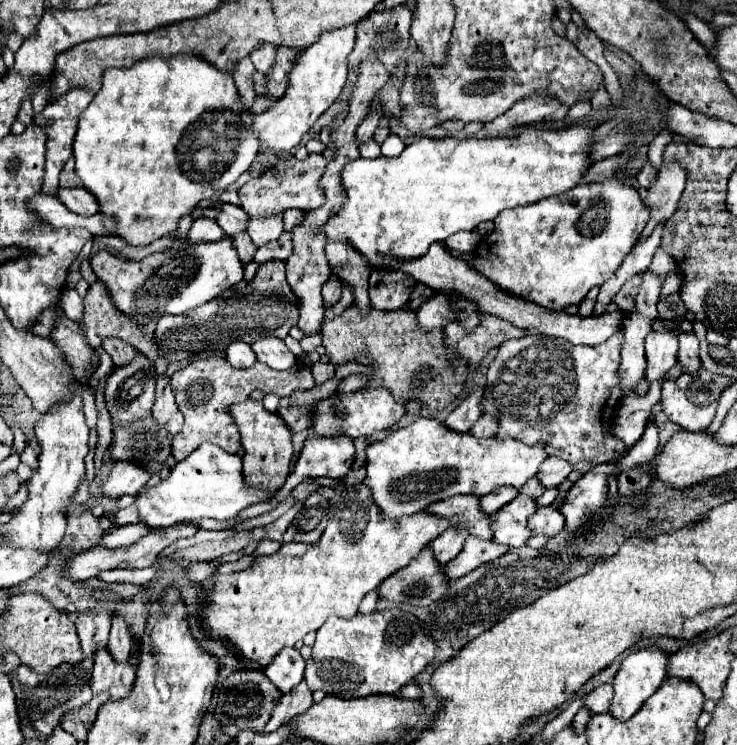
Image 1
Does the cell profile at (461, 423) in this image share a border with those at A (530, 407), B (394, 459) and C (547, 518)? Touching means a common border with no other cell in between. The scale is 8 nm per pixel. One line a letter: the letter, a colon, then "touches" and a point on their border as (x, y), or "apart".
A: touches (481, 400)
B: touches (454, 429)
C: apart

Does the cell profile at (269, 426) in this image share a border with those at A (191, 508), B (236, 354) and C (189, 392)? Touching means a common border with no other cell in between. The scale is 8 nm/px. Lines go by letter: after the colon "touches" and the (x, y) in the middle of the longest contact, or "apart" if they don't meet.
A: touches (251, 484)
B: apart
C: touches (233, 418)

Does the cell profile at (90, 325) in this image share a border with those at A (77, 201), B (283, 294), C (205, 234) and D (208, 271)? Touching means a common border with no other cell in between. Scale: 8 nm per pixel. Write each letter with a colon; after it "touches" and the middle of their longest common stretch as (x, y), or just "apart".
A: apart
B: touches (159, 348)
C: apart
D: touches (115, 306)

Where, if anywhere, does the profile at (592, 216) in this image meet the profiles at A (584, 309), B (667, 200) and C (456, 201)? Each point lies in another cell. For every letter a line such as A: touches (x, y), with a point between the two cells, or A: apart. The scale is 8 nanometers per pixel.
A: touches (587, 294)
B: touches (648, 219)
C: touches (535, 201)

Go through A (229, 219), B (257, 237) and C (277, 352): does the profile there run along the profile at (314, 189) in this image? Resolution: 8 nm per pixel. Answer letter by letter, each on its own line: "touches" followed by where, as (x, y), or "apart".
A: touches (244, 211)
B: touches (266, 215)
C: apart

